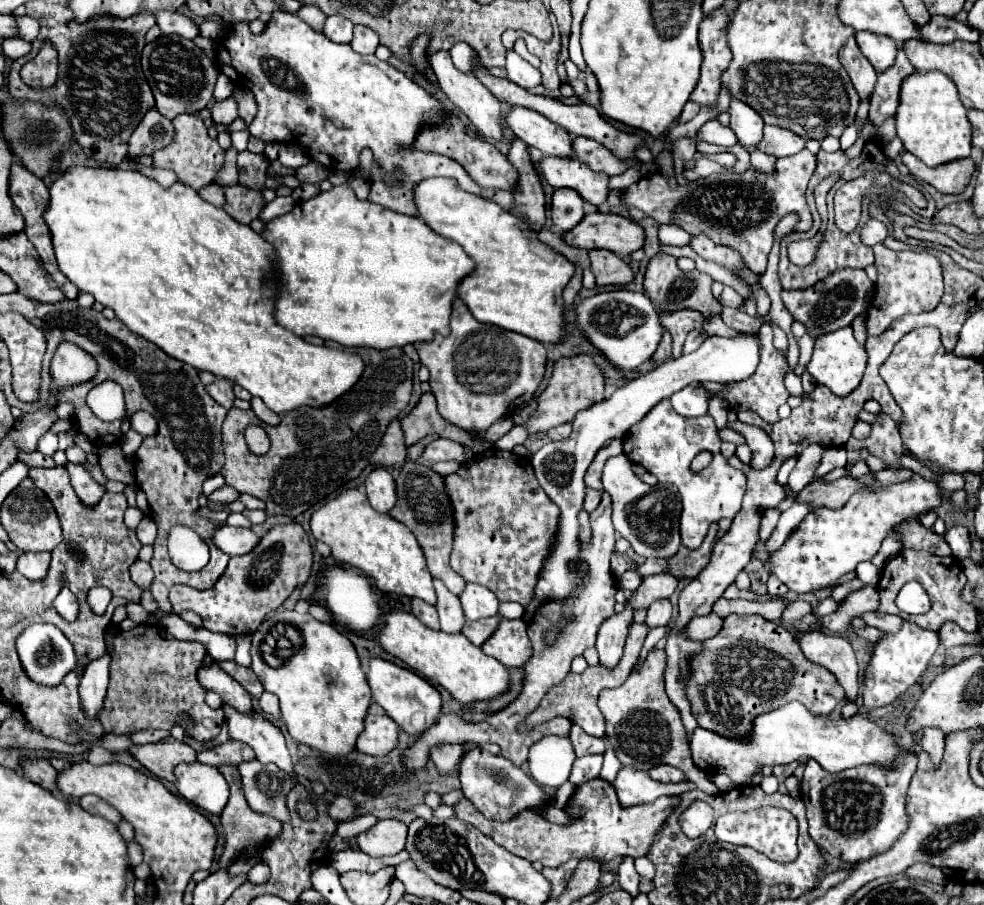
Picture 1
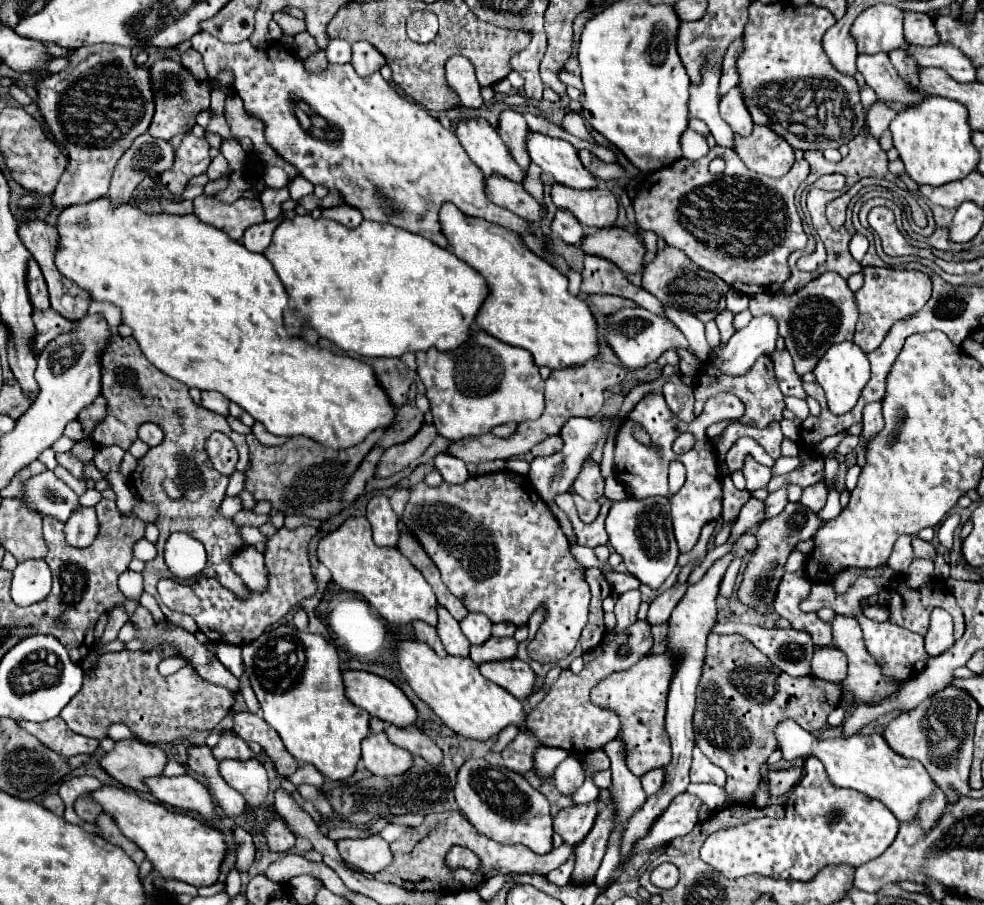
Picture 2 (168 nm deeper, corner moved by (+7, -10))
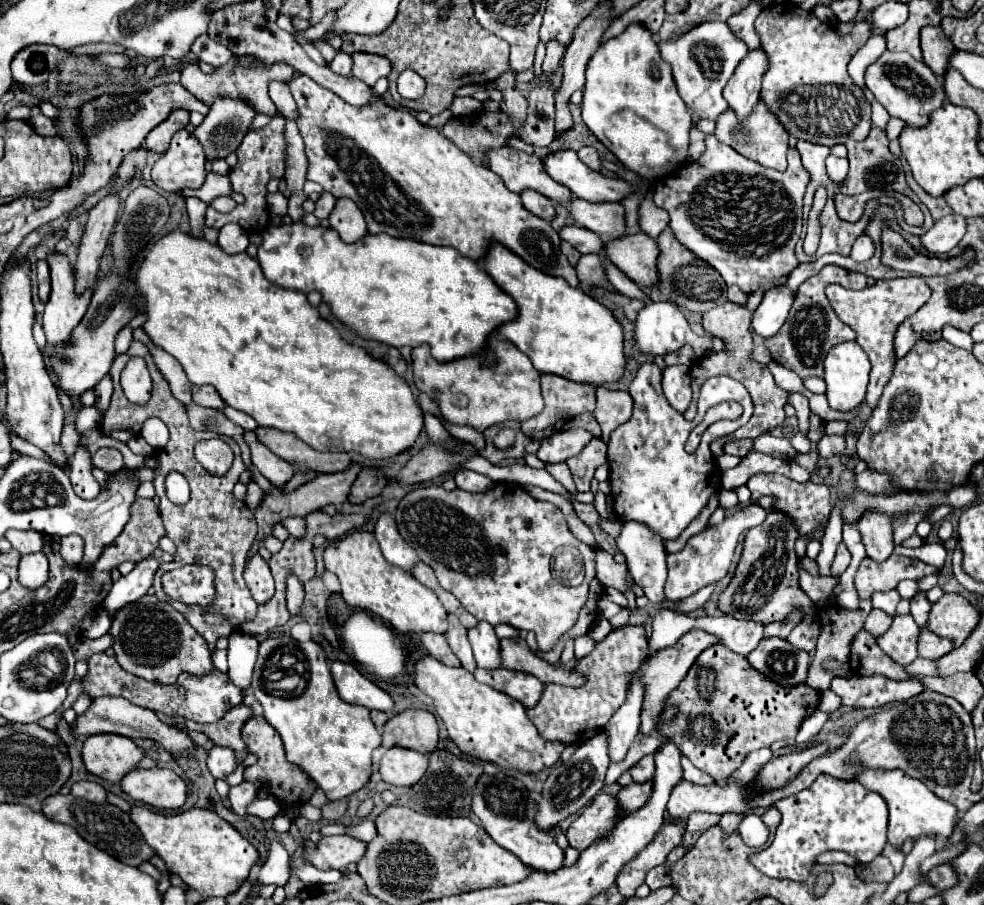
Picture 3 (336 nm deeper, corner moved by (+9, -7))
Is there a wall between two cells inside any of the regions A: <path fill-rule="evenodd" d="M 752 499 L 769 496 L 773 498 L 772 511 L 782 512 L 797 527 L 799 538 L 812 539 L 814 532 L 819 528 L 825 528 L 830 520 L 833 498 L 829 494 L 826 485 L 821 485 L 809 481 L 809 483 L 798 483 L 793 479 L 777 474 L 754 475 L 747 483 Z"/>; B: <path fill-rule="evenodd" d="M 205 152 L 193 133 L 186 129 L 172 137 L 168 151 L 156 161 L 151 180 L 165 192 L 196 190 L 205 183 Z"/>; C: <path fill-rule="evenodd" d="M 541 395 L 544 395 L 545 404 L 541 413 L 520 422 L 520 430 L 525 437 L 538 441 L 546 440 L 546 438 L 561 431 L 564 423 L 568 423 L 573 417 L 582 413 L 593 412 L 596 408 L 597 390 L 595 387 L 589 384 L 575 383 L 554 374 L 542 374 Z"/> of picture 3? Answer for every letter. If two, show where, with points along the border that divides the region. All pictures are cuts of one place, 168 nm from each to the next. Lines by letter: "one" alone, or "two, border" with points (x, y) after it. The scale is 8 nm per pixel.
A: one
B: one
C: one

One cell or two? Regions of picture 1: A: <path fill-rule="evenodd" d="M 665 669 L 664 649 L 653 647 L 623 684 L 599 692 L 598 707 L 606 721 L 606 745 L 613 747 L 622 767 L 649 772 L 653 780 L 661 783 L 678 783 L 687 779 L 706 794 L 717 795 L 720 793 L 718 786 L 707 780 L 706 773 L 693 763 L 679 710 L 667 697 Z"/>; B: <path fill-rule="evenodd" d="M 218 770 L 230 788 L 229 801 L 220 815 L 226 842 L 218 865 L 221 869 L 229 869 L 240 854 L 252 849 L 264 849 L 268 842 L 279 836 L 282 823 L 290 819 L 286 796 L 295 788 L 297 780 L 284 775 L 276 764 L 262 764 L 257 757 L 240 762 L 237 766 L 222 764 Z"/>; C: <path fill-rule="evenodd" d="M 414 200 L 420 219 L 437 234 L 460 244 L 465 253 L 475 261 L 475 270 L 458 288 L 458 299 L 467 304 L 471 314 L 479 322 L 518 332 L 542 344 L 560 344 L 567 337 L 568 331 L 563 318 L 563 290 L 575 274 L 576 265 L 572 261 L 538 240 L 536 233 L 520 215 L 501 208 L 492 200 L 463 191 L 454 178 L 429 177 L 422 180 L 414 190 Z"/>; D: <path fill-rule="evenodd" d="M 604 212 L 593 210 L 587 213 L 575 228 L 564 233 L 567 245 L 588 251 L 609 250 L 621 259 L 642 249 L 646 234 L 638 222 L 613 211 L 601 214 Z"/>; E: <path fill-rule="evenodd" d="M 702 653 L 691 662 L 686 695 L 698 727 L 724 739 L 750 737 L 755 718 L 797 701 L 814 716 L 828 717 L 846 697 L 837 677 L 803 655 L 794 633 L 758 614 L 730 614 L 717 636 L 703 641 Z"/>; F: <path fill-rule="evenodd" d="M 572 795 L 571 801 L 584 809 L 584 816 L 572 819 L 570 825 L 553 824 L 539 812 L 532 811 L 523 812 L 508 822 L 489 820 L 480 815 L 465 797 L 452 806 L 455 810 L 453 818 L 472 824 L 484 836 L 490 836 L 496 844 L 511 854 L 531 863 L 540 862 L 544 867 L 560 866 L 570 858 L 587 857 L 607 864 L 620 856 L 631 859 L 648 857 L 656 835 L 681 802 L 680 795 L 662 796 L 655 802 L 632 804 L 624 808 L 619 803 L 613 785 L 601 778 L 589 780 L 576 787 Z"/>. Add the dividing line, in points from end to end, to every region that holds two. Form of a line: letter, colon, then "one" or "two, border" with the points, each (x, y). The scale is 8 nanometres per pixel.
A: two, border (649, 772), (655, 765), (666, 763), (677, 767), (686, 778)
B: two, border (237, 766), (244, 798), (248, 804), (255, 811), (270, 815), (281, 823)
C: one
D: one
E: one
F: one

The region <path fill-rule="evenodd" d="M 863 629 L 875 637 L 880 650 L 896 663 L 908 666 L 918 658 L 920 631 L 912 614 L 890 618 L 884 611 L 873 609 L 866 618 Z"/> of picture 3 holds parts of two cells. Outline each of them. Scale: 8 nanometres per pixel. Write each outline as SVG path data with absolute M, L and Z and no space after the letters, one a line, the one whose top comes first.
M873 609L865 620L863 629L866 630L869 635L877 638L878 636L884 635L890 625L892 625L893 618L886 615L884 611L879 609Z
M912 614L896 615L888 631L875 640L880 650L888 654L893 661L908 666L918 658L919 634L919 625L915 623Z

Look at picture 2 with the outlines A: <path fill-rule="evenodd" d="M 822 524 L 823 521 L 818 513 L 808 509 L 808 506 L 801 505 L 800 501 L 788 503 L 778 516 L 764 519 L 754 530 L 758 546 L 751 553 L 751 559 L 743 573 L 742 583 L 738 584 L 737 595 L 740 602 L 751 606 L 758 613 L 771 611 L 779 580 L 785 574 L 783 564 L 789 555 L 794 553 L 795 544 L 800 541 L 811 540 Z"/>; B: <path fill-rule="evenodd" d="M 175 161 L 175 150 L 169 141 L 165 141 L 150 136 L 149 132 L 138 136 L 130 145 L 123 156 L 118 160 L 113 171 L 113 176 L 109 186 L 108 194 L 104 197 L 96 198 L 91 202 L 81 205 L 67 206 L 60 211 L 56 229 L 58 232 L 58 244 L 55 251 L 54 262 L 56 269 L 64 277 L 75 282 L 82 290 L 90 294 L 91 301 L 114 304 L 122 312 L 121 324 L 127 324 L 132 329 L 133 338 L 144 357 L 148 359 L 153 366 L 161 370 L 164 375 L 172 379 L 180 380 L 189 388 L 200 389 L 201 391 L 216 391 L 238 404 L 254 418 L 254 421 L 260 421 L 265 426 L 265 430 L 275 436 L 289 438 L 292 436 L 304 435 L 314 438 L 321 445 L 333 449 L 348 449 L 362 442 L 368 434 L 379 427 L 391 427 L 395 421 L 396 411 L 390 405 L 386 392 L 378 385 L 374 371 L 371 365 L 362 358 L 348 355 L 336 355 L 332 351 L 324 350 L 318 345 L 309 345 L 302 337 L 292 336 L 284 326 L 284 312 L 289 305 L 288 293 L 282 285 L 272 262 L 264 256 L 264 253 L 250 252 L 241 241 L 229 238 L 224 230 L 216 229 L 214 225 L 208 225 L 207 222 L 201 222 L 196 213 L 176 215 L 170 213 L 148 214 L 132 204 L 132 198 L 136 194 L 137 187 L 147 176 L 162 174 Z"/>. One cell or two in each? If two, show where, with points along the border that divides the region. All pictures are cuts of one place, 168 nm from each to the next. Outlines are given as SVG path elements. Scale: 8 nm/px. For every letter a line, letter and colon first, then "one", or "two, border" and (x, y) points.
A: one
B: two, border (107, 195), (116, 204), (131, 200)

